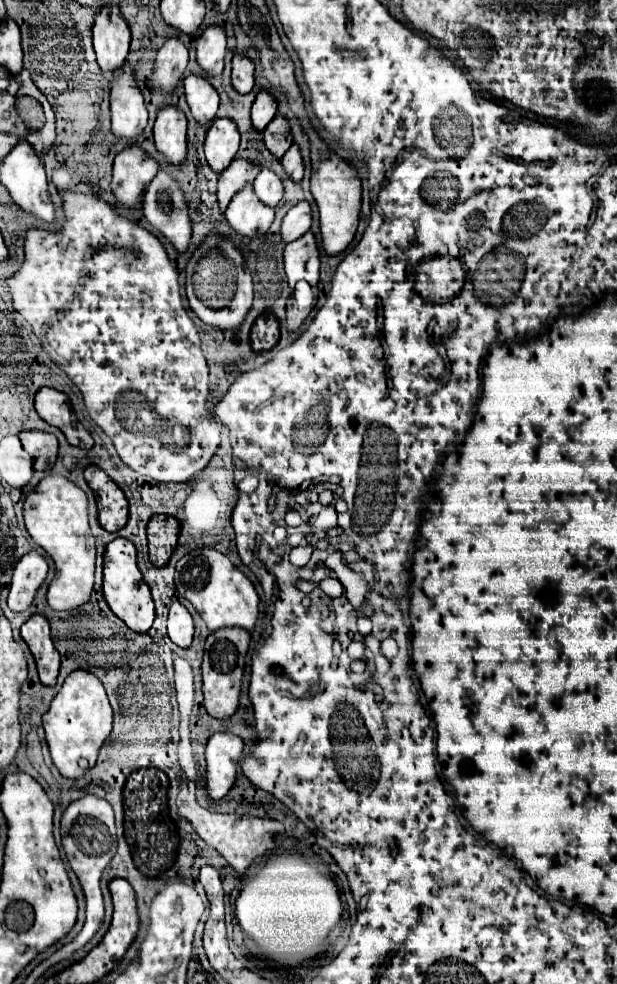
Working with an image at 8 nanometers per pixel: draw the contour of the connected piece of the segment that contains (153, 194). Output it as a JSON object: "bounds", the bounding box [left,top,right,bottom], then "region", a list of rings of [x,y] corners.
{"bounds":[144,172,190,252],"region":[[[158,172],[148,192],[144,194],[146,220],[164,234],[178,252],[186,252],[190,244],[190,218],[186,200],[178,184],[166,174]]]}

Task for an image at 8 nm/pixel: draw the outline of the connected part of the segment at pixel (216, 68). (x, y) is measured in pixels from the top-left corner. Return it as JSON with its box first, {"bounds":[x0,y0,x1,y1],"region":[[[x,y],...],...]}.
{"bounds":[196,26,226,76],"region":[[[220,26],[206,28],[196,46],[196,62],[208,76],[220,76],[224,68],[224,52],[226,52],[226,34]]]}

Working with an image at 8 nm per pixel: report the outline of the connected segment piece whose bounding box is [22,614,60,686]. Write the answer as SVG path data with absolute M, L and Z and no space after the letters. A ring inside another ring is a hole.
M40 614L30 616L22 626L22 638L36 660L40 682L46 686L54 686L60 670L60 654L52 644L48 620Z

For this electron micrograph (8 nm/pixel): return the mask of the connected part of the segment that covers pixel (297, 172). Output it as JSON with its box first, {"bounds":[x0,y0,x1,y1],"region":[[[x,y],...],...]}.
{"bounds":[282,144,304,184],"region":[[[292,144],[290,150],[282,156],[282,166],[284,166],[284,172],[292,178],[292,182],[294,182],[294,184],[300,184],[302,174],[304,174],[304,166],[302,166],[300,150],[298,150],[296,144]]]}

